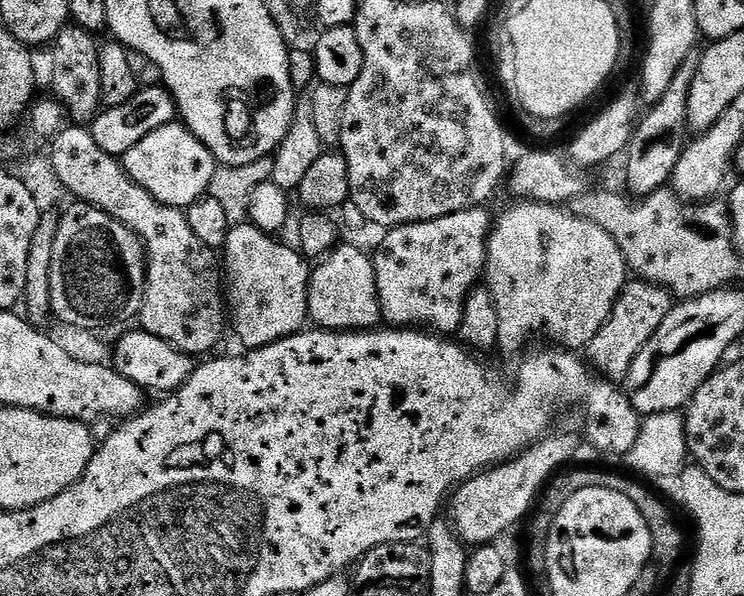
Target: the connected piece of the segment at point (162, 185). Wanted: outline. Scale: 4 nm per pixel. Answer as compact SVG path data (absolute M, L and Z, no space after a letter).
M173 122L146 134L134 150L122 157L124 173L131 180L138 182L142 190L154 194L160 204L171 208L187 210L198 198L206 195L210 178L214 178L218 161L205 144L194 135L183 123Z

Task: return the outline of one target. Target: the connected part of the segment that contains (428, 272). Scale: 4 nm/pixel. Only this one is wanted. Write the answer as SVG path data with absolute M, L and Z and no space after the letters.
M483 207L467 208L458 214L450 214L417 224L404 224L391 229L372 256L372 265L378 282L380 314L385 325L394 328L431 330L436 334L459 333L462 310L472 287L477 285L486 268L488 234L494 223L493 217L484 213Z

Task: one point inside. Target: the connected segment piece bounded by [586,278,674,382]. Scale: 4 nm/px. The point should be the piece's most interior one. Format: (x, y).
(641, 307)

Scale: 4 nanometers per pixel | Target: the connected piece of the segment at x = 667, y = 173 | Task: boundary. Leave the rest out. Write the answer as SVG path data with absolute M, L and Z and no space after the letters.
M689 58L674 74L670 86L666 86L666 94L658 98L651 105L648 113L637 119L632 130L632 141L628 143L626 157L628 156L628 169L624 176L628 179L627 191L633 197L643 198L654 194L671 181L674 166L678 164L680 153L684 151L686 143L686 121L688 118L688 98L690 86L696 73L697 61Z

